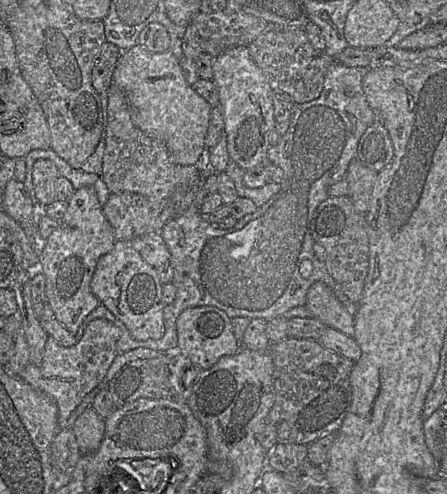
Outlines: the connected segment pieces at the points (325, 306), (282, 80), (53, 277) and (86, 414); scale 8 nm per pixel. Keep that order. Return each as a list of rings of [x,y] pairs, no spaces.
[[[315,282],[306,295],[305,308],[312,318],[321,321],[326,327],[336,329],[353,337],[355,317],[351,307],[344,305],[331,288],[323,282]]]
[[[303,28],[266,29],[249,43],[247,48],[253,61],[266,76],[270,88],[287,93],[297,104],[319,97],[325,75],[332,65],[367,68],[371,60],[376,58],[376,50],[373,48],[358,49],[350,46],[336,56],[328,56],[311,45]]]
[[[86,186],[75,190],[64,217],[45,241],[38,269],[46,279],[46,303],[51,306],[56,320],[70,333],[75,334],[85,317],[100,304],[90,291],[90,281],[98,259],[110,252],[115,242],[113,229],[94,188]]]
[[[86,408],[72,427],[81,454],[92,455],[105,434],[105,421],[92,408]]]

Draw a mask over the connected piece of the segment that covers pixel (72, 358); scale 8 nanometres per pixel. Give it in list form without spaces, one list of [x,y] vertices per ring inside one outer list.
[[[102,318],[91,321],[86,326],[82,338],[73,346],[63,347],[48,336],[42,362],[39,365],[28,363],[24,370],[15,376],[55,401],[58,408],[59,427],[64,428],[71,413],[84,397],[103,381],[118,355],[116,343],[119,338],[119,328]]]

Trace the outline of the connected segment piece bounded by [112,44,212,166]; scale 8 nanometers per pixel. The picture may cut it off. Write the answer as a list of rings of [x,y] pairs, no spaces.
[[[140,44],[121,52],[112,83],[126,96],[134,124],[166,147],[174,164],[195,165],[205,148],[211,106],[184,79],[179,59],[169,49],[151,52]]]

